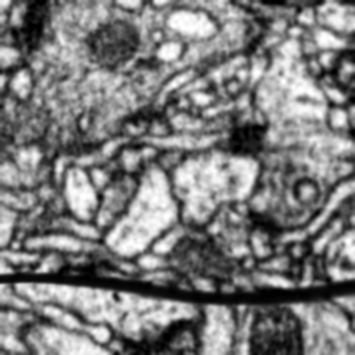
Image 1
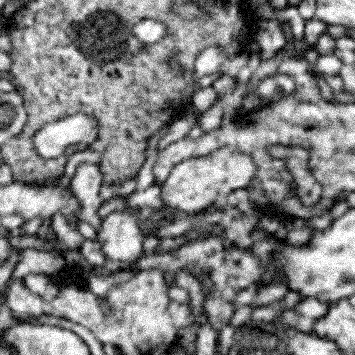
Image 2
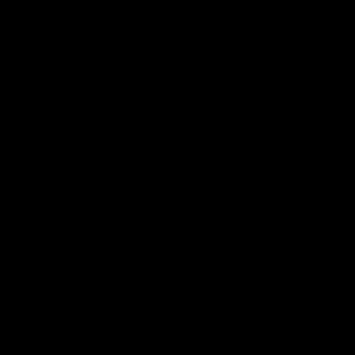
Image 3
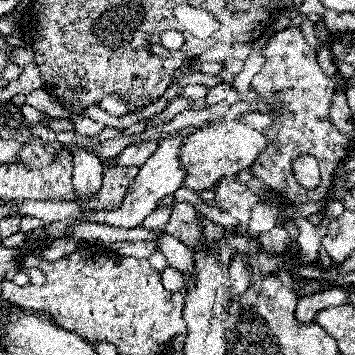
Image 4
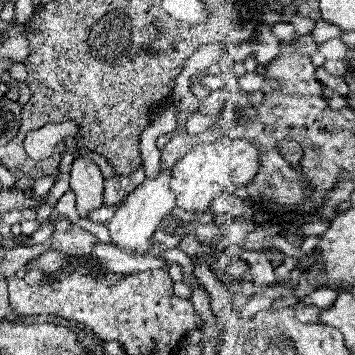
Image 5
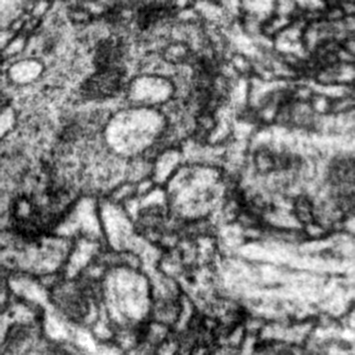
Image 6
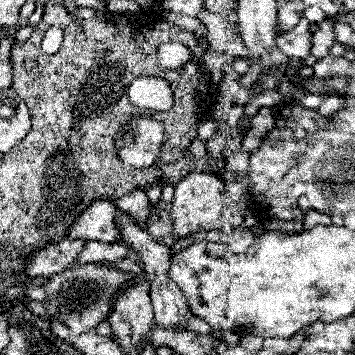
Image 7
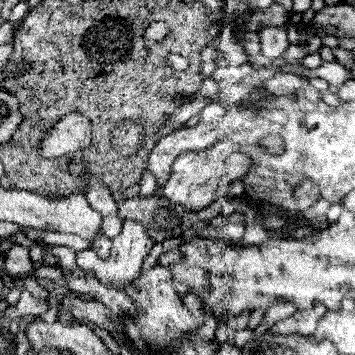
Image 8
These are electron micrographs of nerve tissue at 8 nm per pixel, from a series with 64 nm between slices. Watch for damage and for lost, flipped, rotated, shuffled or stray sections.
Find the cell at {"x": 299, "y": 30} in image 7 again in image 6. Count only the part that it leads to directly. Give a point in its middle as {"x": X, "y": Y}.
{"x": 288, "y": 42}

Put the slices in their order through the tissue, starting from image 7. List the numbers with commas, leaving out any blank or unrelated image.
7, 6, 8, 2, 5, 1, 4

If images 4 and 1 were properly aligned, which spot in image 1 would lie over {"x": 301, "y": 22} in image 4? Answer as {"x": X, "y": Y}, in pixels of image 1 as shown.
{"x": 296, "y": 34}

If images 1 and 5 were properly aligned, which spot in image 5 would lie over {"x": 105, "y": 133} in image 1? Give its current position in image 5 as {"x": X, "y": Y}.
{"x": 119, "y": 128}

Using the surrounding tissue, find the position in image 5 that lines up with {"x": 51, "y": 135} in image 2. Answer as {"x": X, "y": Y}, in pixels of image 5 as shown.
{"x": 48, "y": 137}

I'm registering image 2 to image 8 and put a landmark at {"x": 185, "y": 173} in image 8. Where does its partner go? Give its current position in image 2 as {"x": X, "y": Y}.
{"x": 184, "y": 180}

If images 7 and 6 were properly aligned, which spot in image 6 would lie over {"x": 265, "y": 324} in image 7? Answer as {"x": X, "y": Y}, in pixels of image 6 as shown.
{"x": 262, "y": 317}

